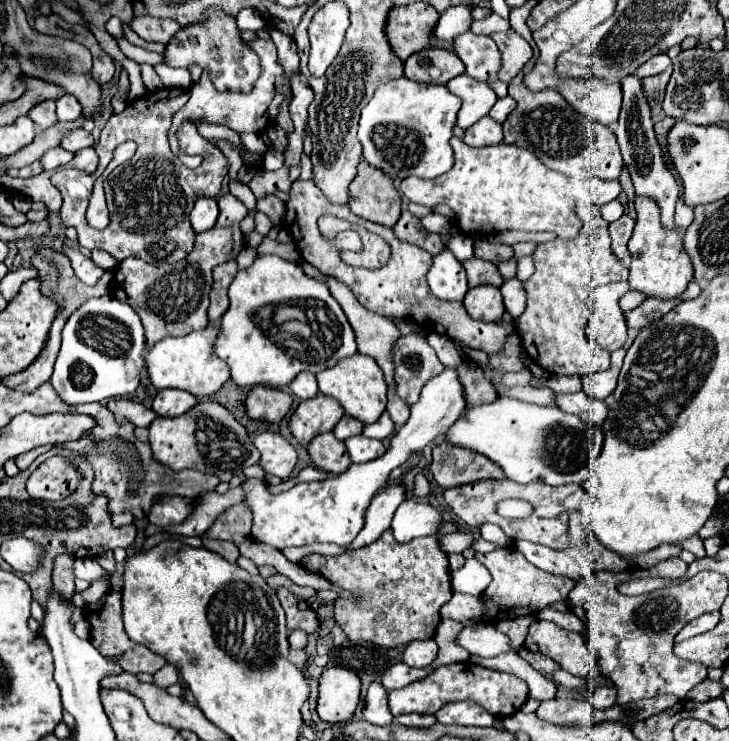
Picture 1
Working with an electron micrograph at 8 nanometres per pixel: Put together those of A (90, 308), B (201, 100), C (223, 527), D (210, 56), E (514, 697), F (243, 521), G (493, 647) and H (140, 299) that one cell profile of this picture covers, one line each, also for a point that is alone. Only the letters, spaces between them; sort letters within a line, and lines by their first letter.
A
B
C F
D
E
G
H

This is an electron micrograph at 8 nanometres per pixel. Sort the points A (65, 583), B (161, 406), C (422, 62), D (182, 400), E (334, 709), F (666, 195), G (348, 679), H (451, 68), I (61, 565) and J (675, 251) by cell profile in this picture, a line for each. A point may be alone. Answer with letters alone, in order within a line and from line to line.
A I
B D
C H
E G
F
J

